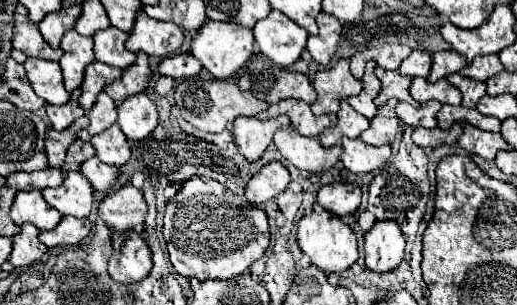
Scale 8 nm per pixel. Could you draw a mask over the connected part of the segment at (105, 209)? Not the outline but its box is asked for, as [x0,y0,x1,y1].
[99,184,147,232]

